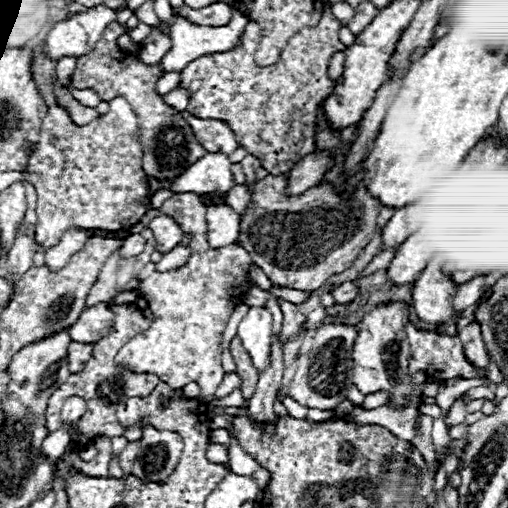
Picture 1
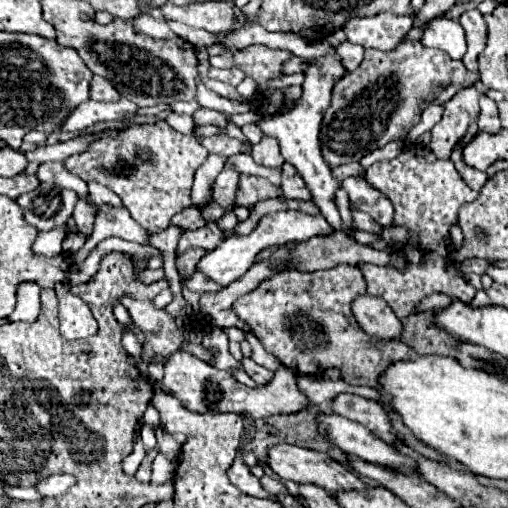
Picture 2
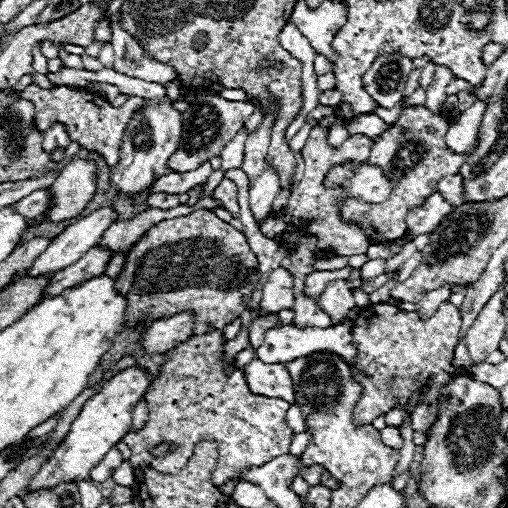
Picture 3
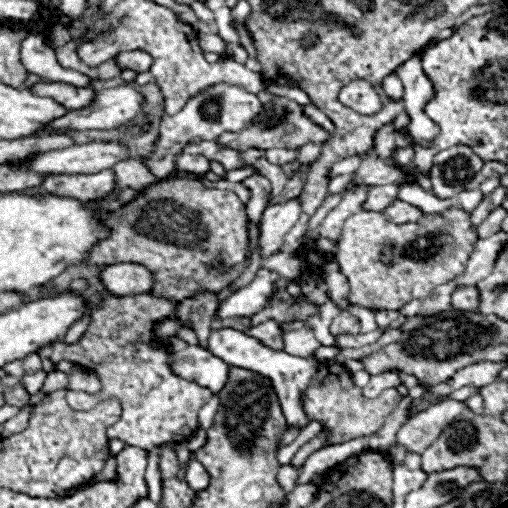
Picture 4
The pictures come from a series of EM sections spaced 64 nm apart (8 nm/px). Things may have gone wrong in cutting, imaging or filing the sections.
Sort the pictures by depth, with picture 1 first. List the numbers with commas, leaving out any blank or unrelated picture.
1, 3, 4, 2

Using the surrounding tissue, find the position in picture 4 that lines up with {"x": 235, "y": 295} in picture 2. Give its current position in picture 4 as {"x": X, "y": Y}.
{"x": 246, "y": 210}

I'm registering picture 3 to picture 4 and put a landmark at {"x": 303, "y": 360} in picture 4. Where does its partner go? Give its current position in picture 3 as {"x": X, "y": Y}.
{"x": 349, "y": 323}

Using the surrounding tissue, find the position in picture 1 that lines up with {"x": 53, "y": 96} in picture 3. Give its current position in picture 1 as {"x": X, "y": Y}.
{"x": 481, "y": 372}

